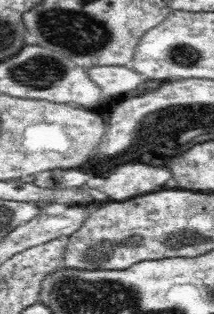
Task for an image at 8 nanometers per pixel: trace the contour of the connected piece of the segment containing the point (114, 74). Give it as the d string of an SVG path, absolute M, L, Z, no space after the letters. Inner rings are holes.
M129 65L95 66L87 68L87 73L107 98L112 98L116 94L125 94L130 90L136 90L146 82L143 74L136 72Z

